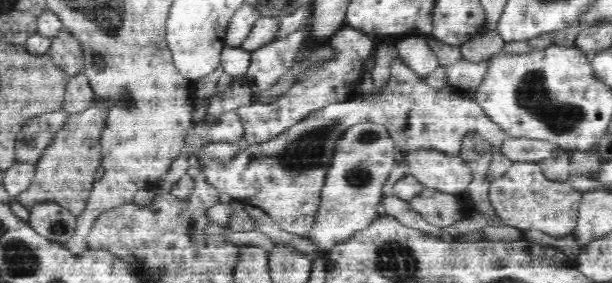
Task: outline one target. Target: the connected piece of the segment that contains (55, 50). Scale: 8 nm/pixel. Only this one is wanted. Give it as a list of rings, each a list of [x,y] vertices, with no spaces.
[[[63,25],[60,32],[53,37],[47,53],[55,60],[56,66],[64,68],[68,75],[85,73],[80,41],[68,30],[67,26]]]

